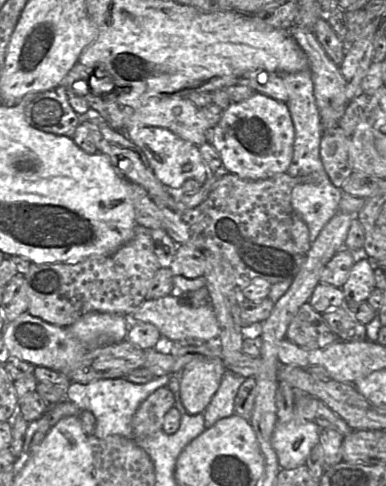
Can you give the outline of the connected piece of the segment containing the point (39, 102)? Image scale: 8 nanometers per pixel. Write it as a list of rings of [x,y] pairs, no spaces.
[[[63,85],[39,93],[25,109],[27,122],[43,132],[72,138],[81,124],[81,115],[71,107]]]

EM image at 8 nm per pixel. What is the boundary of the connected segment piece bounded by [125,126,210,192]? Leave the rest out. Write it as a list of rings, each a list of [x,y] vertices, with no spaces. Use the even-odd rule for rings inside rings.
[[[128,126],[125,134],[131,142],[142,150],[156,178],[172,192],[178,192],[184,182],[189,179],[194,179],[202,185],[210,175],[199,148],[168,129],[151,126]]]

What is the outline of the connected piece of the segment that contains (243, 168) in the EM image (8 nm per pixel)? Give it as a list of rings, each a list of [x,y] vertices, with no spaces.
[[[255,92],[248,99],[231,103],[227,109],[223,110],[210,144],[219,153],[225,171],[241,179],[256,181],[287,172],[293,157],[293,143],[294,125],[286,103]]]

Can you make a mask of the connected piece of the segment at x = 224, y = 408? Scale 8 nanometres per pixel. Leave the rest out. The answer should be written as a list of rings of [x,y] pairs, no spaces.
[[[225,369],[221,383],[203,412],[206,429],[234,414],[234,401],[244,377]]]

